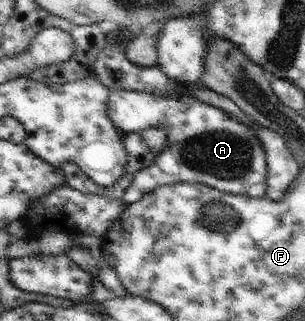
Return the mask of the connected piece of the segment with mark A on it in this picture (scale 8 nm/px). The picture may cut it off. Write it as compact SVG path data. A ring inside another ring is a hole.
M122 89L110 92L107 107L108 116L119 132L140 132L156 125L167 130L164 150L150 166L134 175L122 195L121 201L126 207L159 186L181 182L201 182L232 194L265 196L268 169L263 146L251 127L223 110L178 92L156 97Z

